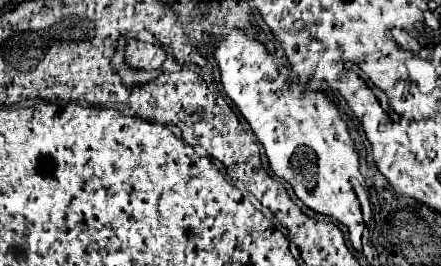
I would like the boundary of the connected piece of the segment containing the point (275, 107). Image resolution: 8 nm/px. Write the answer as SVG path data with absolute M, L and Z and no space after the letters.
M202 16L194 18L194 28L212 38L210 56L222 70L224 90L234 100L240 114L248 120L256 138L262 142L272 172L286 180L308 208L342 222L350 232L354 250L362 250L360 240L364 222L360 202L350 182L352 178L362 182L362 174L358 170L358 156L354 156L354 148L350 148L352 138L346 130L346 122L342 122L332 100L324 92L316 90L290 90L286 82L280 80L278 66L266 44L252 38L244 28L228 22L210 26L210 22Z

